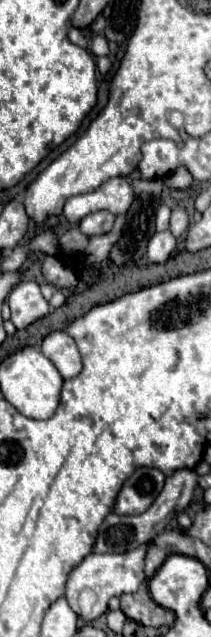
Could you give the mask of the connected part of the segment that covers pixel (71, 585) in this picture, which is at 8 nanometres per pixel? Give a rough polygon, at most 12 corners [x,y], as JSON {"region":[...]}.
{"region":[[148,545],[124,555],[90,553],[66,583],[84,621],[144,581]]}

